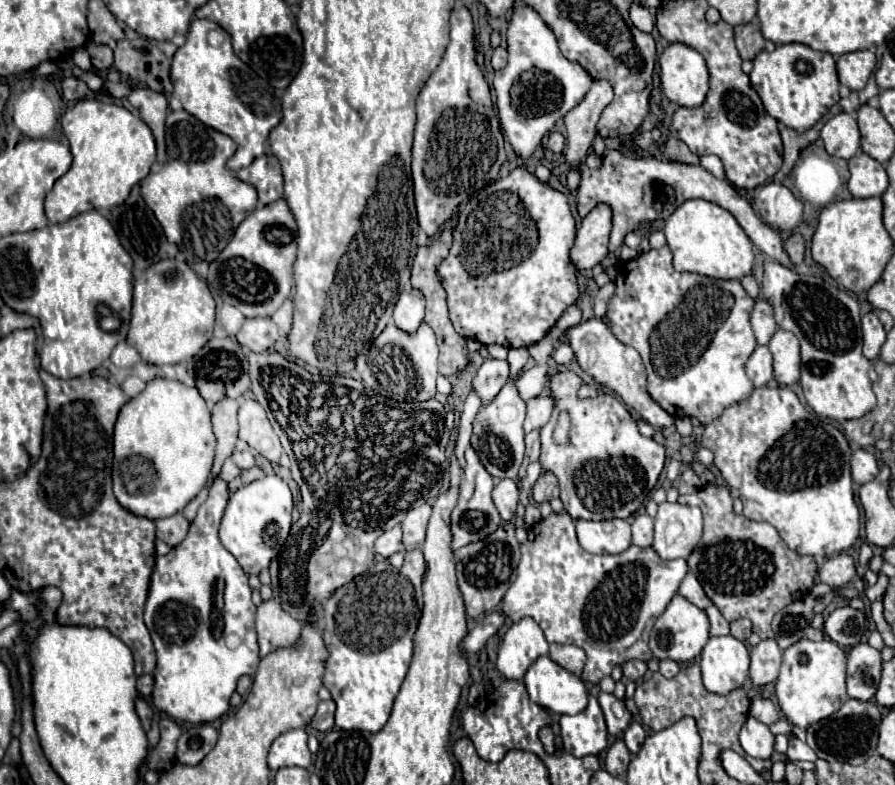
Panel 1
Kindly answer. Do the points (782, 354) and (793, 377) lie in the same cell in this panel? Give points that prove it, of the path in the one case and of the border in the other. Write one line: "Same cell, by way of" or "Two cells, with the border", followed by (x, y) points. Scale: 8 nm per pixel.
Same cell, by way of (785, 366)

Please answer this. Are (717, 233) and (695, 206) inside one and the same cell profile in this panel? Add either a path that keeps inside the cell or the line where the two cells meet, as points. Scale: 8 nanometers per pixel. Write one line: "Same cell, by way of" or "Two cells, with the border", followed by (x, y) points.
Same cell, by way of (705, 220)

